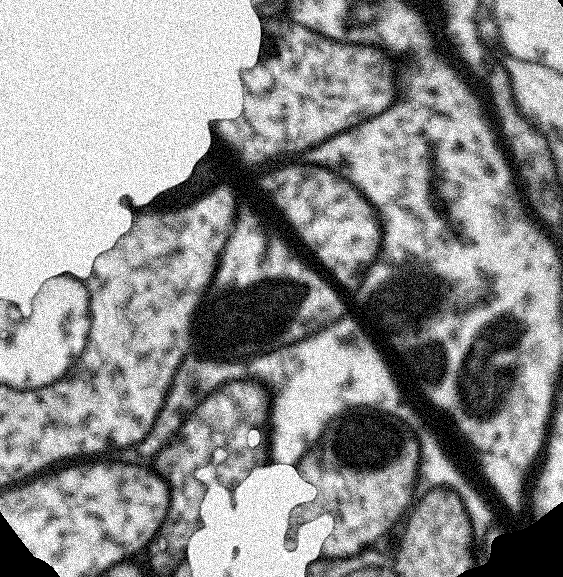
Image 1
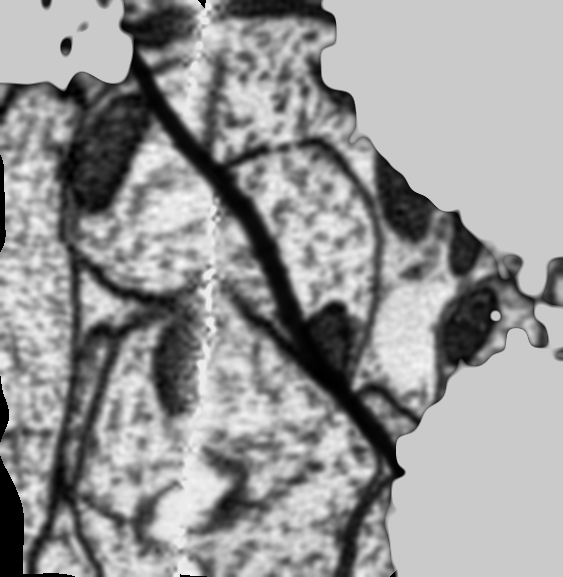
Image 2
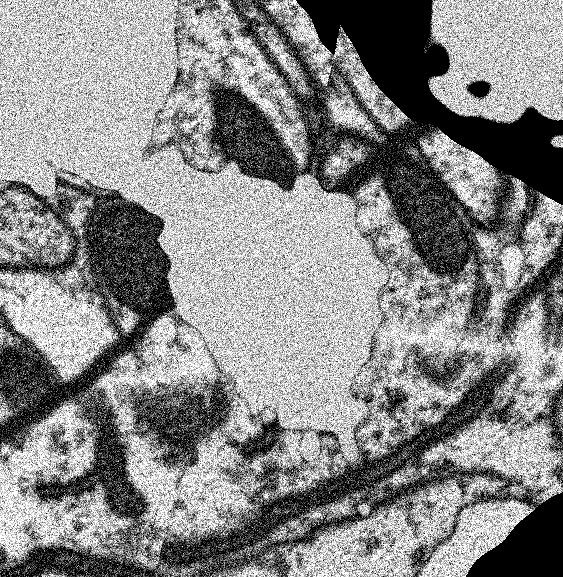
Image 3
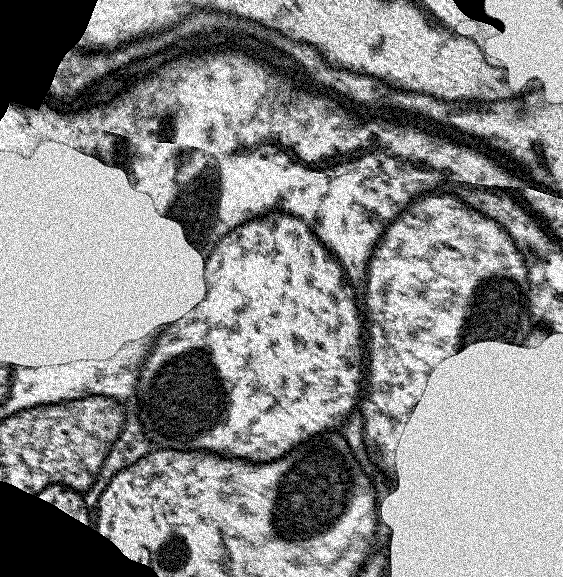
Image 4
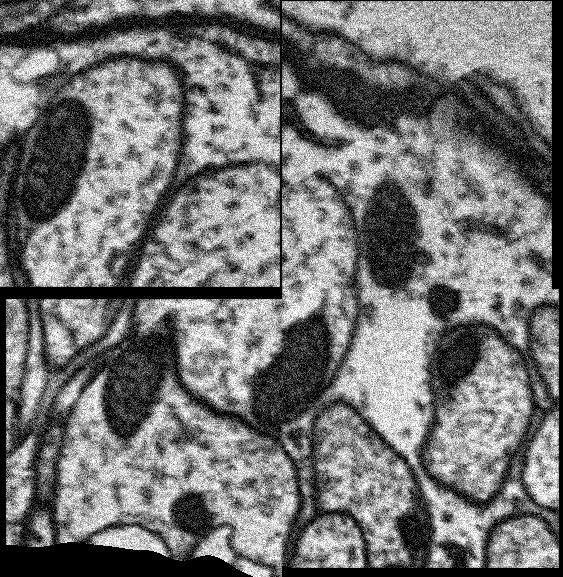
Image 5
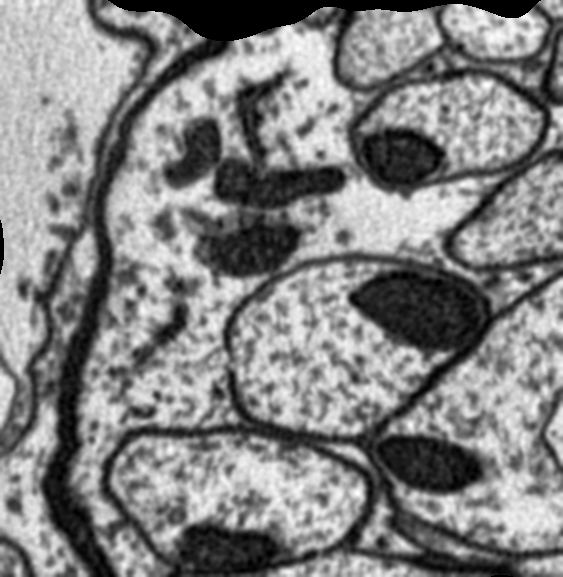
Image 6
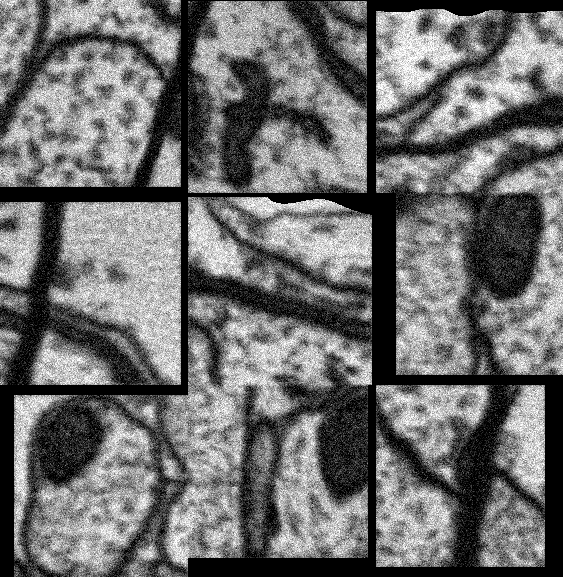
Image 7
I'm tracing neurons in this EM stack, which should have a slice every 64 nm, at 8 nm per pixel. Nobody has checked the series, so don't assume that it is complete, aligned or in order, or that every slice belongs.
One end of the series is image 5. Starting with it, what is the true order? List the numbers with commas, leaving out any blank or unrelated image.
5, 4, 3, 7, 2, 6, 1

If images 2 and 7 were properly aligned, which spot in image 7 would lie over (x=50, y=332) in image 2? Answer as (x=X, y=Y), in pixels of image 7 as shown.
(x=220, y=402)

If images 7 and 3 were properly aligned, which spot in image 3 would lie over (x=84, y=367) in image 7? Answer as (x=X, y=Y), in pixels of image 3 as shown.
(x=185, y=544)

